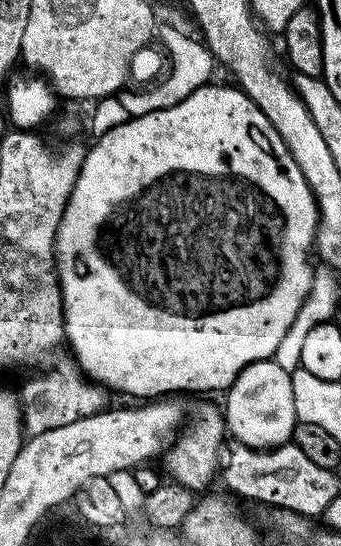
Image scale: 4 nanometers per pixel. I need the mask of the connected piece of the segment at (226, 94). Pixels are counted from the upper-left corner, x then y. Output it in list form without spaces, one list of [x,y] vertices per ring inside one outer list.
[[[207,82],[207,83],[205,83],[205,84],[203,84],[203,85],[202,85],[202,87],[201,87],[201,88],[197,88],[197,90],[195,90],[195,91],[194,91],[194,92],[193,92],[193,93],[192,93],[192,94],[188,94],[188,98],[184,98],[184,99],[183,99],[183,100],[182,100],[182,101],[180,101],[180,103],[179,103],[179,104],[173,104],[173,105],[172,105],[172,106],[171,106],[171,108],[161,108],[161,109],[160,109],[160,110],[156,110],[156,111],[155,111],[155,112],[149,112],[149,113],[148,113],[148,114],[144,114],[144,115],[143,115],[143,116],[136,116],[136,117],[133,117],[133,118],[131,118],[131,119],[128,119],[128,120],[126,120],[126,121],[124,121],[124,122],[123,122],[123,123],[122,123],[122,124],[121,124],[121,125],[120,125],[120,126],[116,126],[116,130],[108,130],[108,134],[104,134],[104,135],[103,135],[103,136],[99,136],[99,137],[97,137],[97,139],[95,139],[95,140],[94,140],[94,141],[93,141],[93,143],[94,143],[94,145],[92,145],[92,146],[91,146],[91,145],[89,145],[89,148],[88,148],[88,151],[87,151],[87,154],[86,154],[86,157],[85,157],[85,158],[84,158],[84,162],[83,162],[83,163],[82,163],[82,169],[81,169],[81,170],[80,170],[80,174],[79,174],[79,175],[78,175],[78,177],[77,177],[77,178],[76,178],[76,186],[75,186],[75,187],[74,187],[74,189],[73,189],[73,190],[72,190],[72,194],[71,194],[71,195],[70,195],[70,197],[69,197],[69,198],[68,198],[68,202],[67,202],[67,203],[66,203],[66,207],[65,207],[65,208],[63,208],[63,210],[62,210],[62,221],[61,221],[61,222],[60,222],[60,226],[59,226],[59,227],[58,227],[58,246],[57,246],[57,249],[56,249],[56,259],[57,259],[57,261],[58,261],[58,284],[59,284],[59,286],[60,286],[60,287],[61,287],[61,288],[62,288],[62,313],[63,313],[63,314],[64,314],[64,326],[65,326],[65,327],[66,327],[66,343],[67,343],[67,344],[69,344],[69,346],[70,346],[70,351],[71,351],[71,352],[73,352],[73,353],[74,353],[74,358],[75,358],[75,360],[77,360],[77,361],[78,361],[78,367],[79,367],[79,368],[81,368],[81,369],[82,369],[82,371],[83,371],[83,373],[85,373],[85,375],[86,375],[86,376],[87,376],[87,377],[89,377],[89,379],[90,379],[90,380],[91,380],[91,381],[93,381],[93,383],[95,383],[95,384],[97,384],[97,385],[99,385],[99,386],[101,386],[101,387],[103,387],[103,388],[105,388],[105,389],[107,389],[107,390],[113,390],[113,388],[115,388],[115,390],[116,390],[116,391],[118,391],[118,392],[127,392],[127,394],[128,394],[128,395],[130,395],[130,396],[146,396],[146,397],[142,397],[142,398],[162,398],[162,397],[165,397],[165,396],[166,396],[166,395],[167,395],[167,394],[174,394],[174,393],[170,393],[170,392],[218,392],[218,391],[220,391],[220,392],[219,392],[219,393],[221,393],[221,392],[222,392],[222,391],[223,391],[223,390],[226,390],[226,389],[228,389],[228,388],[229,388],[229,387],[230,387],[230,385],[231,385],[231,384],[232,384],[232,383],[233,383],[233,381],[234,381],[234,380],[235,380],[235,378],[236,378],[236,377],[237,377],[237,376],[238,376],[238,373],[239,373],[239,372],[242,372],[242,371],[244,371],[244,370],[245,370],[245,368],[246,368],[246,367],[248,367],[248,366],[249,366],[249,365],[250,365],[250,364],[252,364],[252,363],[256,363],[256,362],[257,362],[257,361],[258,361],[258,360],[269,360],[269,359],[271,359],[271,357],[273,357],[273,354],[274,354],[274,351],[275,351],[275,350],[276,350],[276,346],[280,346],[280,342],[281,342],[281,341],[282,341],[282,339],[283,339],[283,338],[284,338],[284,334],[288,334],[288,326],[292,326],[292,322],[293,322],[293,321],[294,321],[294,319],[295,319],[295,318],[296,318],[296,314],[297,314],[297,313],[298,313],[298,311],[299,311],[299,310],[300,310],[300,306],[301,306],[301,305],[302,305],[302,303],[303,303],[303,302],[304,302],[304,298],[305,298],[305,297],[306,297],[306,295],[307,295],[307,294],[308,294],[308,290],[309,290],[309,289],[310,289],[310,283],[311,283],[311,282],[312,282],[312,278],[313,278],[313,277],[314,277],[314,270],[315,270],[315,265],[314,265],[314,264],[313,264],[313,263],[311,263],[311,264],[310,264],[310,252],[311,252],[311,256],[312,256],[312,253],[313,253],[313,252],[314,252],[314,251],[315,251],[315,248],[316,248],[316,233],[317,233],[317,231],[318,231],[318,204],[317,204],[317,203],[315,203],[315,201],[314,201],[314,195],[313,195],[313,194],[312,194],[312,192],[311,192],[311,190],[310,190],[310,187],[309,187],[309,186],[308,186],[308,182],[304,182],[304,174],[300,174],[300,166],[296,166],[296,162],[295,162],[295,161],[294,161],[294,159],[293,159],[293,158],[292,158],[292,154],[288,154],[288,146],[284,146],[284,142],[283,142],[283,141],[282,141],[282,139],[281,139],[281,138],[280,138],[280,134],[276,134],[276,130],[275,130],[275,129],[274,129],[274,127],[273,127],[273,126],[272,126],[272,122],[268,122],[268,118],[267,118],[267,117],[266,117],[266,115],[264,115],[264,113],[263,113],[263,112],[261,112],[261,110],[260,110],[260,109],[259,109],[259,108],[258,108],[258,107],[257,107],[257,106],[255,106],[255,104],[254,104],[254,103],[253,103],[253,102],[251,102],[251,101],[250,101],[250,100],[249,100],[249,99],[248,99],[248,98],[247,98],[247,97],[246,97],[246,94],[245,94],[245,92],[243,92],[243,91],[242,91],[242,89],[241,89],[241,88],[239,88],[239,87],[237,87],[237,86],[229,86],[229,87],[230,87],[230,88],[225,88],[225,86],[224,86],[224,85],[222,85],[222,84],[214,84],[214,83],[215,83],[215,82]]]

